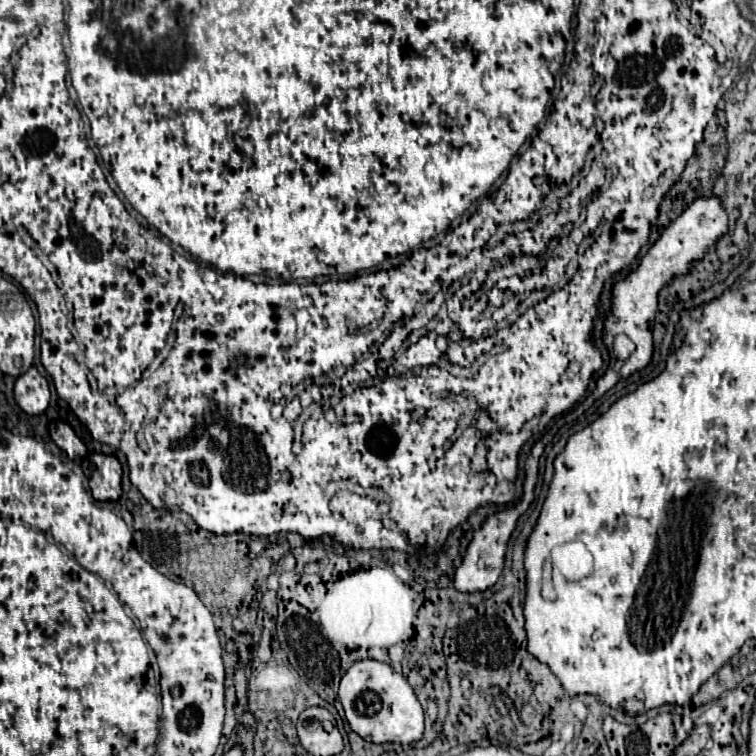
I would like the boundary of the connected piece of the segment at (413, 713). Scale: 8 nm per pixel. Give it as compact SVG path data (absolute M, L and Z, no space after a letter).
M377 659L355 661L343 675L339 699L349 727L371 743L413 743L423 735L423 709L407 679Z

